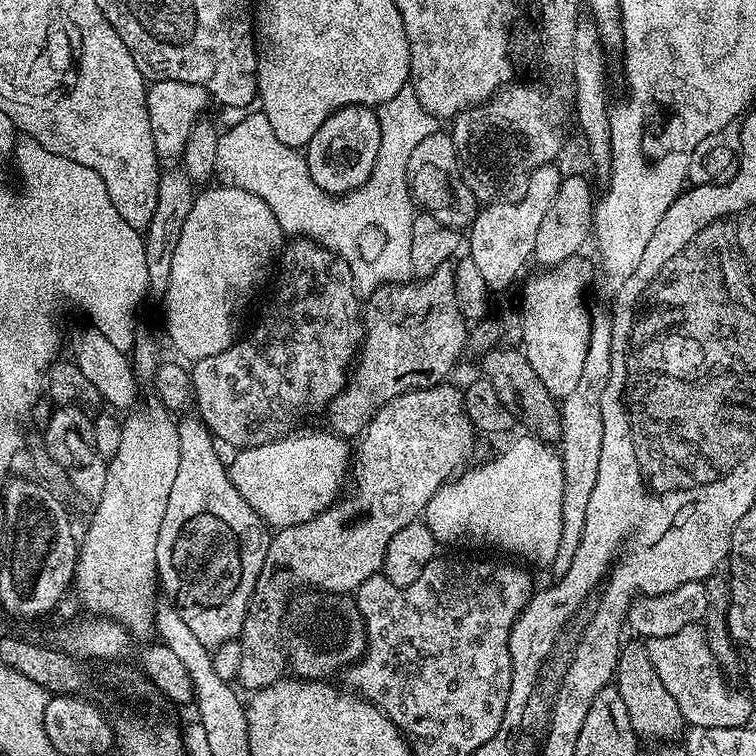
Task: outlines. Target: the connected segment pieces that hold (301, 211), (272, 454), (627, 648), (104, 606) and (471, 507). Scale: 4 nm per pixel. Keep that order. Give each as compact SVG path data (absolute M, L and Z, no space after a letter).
M405 86L398 90L398 94L394 94L394 98L382 102L375 109L382 135L374 170L361 188L355 188L353 192L346 192L342 196L334 196L331 192L319 188L314 178L310 178L305 153L281 142L278 134L274 134L274 129L270 127L270 118L266 118L263 111L251 112L244 114L249 116L241 115L236 123L227 125L220 132L215 171L218 180L220 176L219 183L246 190L262 198L262 202L266 202L266 206L274 210L274 218L278 218L278 226L282 226L285 237L307 238L342 257L350 266L350 274L361 297L371 296L384 284L411 281L413 274L410 266L410 226L414 215L414 201L412 192L408 189L410 154L414 154L414 149L421 144L422 138L430 138L430 134L438 131L437 117L430 115L422 106L422 102L418 102L416 91Z
M323 431L274 438L257 447L239 449L230 460L228 476L233 486L273 529L313 520L341 495L340 487L350 476L352 448L345 437Z
M632 638L625 643L616 657L614 683L618 694L622 694L622 702L626 702L626 710L630 714L630 726L637 737L655 742L672 742L685 731L686 721L682 710L678 710L678 702L674 702L670 690L662 686L662 678L654 670L654 662L650 662L647 643Z
M152 398L152 401L149 402L148 405L145 406L144 409L141 407L139 410L133 411L131 413L132 416L127 421L126 419L123 421L122 424L122 442L118 442L118 450L110 459L107 461L108 469L106 470L106 486L102 490L102 494L100 495L99 500L95 501L94 508L96 508L96 513L92 516L92 521L88 524L88 529L85 530L84 536L82 532L82 539L79 541L78 544L78 555L76 557L76 578L74 581L74 592L75 595L78 597L79 603L81 605L85 604L86 607L89 608L89 613L95 614L97 616L104 616L108 617L111 620L116 620L120 624L123 624L127 627L129 633L133 637L137 636L144 636L147 632L151 633L153 629L156 627L156 609L158 607L158 599L156 600L156 588L158 590L158 577L156 574L156 551L158 550L158 530L162 526L162 514L166 514L166 502L170 499L170 486L174 486L174 478L178 475L178 454L179 454L179 440L178 440L178 430L176 429L177 421L174 419L173 413L169 412L168 409L160 403L159 399Z
M523 434L501 456L485 462L481 468L461 471L451 482L444 484L430 498L424 508L423 523L436 535L437 541L456 540L461 536L468 540L473 536L480 544L525 556L536 564L551 565L558 554L558 542L562 538L562 478L561 455L547 439L535 434Z

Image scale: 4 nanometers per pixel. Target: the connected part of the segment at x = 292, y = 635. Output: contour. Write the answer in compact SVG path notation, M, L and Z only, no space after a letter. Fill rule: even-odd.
M309 591L286 612L286 660L297 677L324 680L340 667L351 666L364 655L368 632L355 599L334 592Z

